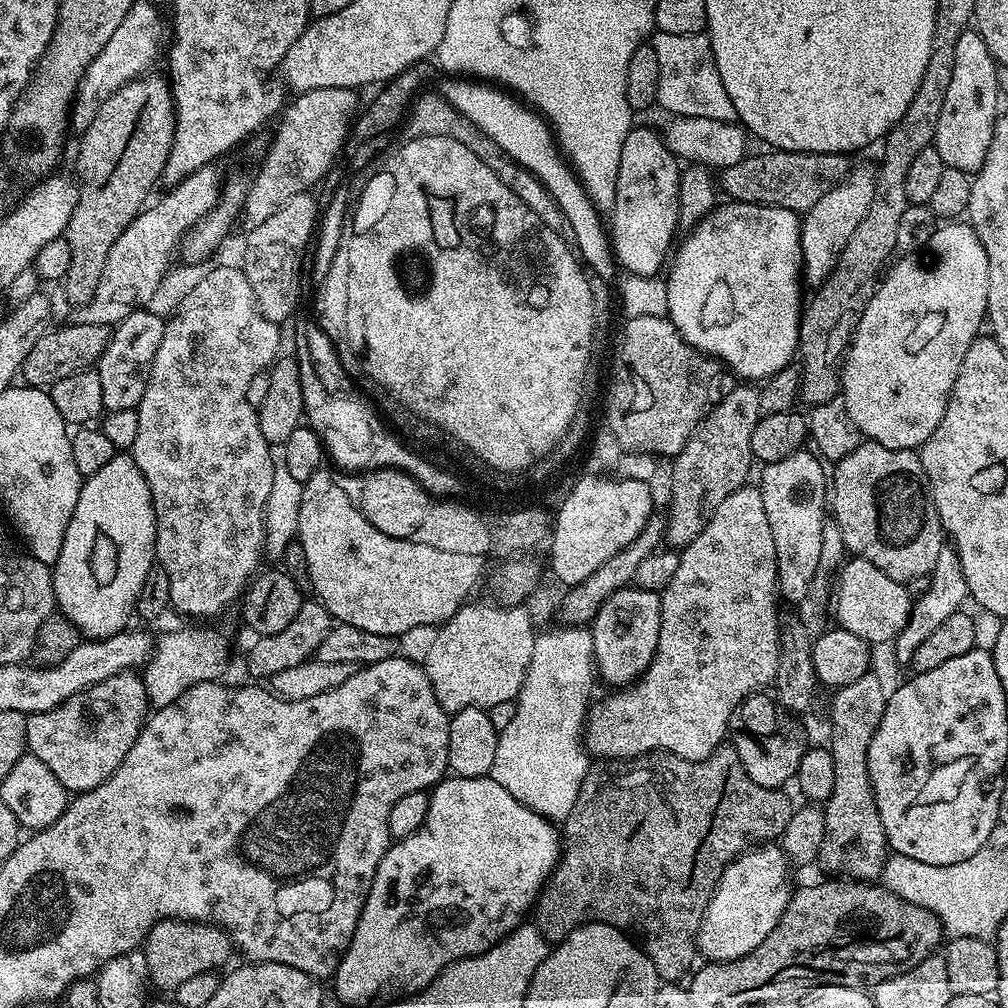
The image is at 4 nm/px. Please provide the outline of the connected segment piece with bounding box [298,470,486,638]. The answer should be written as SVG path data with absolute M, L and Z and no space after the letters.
M321 470L314 474L303 484L302 490L302 510L298 510L298 548L304 551L304 564L308 567L308 580L312 583L315 599L326 606L326 610L332 616L333 621L358 626L358 630L370 630L370 634L382 634L383 636L403 637L403 632L412 632L415 628L424 628L427 624L439 626L448 620L460 607L469 599L468 596L476 588L476 583L480 580L480 575L484 572L485 557L475 556L474 554L450 554L446 550L438 550L434 546L426 546L422 542L413 540L403 540L394 538L390 534L382 534L370 523L364 515L360 513L360 506L355 499L331 476L327 470Z

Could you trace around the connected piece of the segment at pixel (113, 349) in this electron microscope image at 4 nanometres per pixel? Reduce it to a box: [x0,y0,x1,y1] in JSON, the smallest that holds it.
[94,310,165,412]

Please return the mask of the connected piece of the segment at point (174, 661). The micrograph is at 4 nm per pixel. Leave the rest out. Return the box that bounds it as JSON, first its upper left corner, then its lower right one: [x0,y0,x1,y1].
[142,628,228,709]

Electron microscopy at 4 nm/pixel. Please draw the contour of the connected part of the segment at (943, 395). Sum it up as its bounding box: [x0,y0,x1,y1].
[839,222,988,450]

